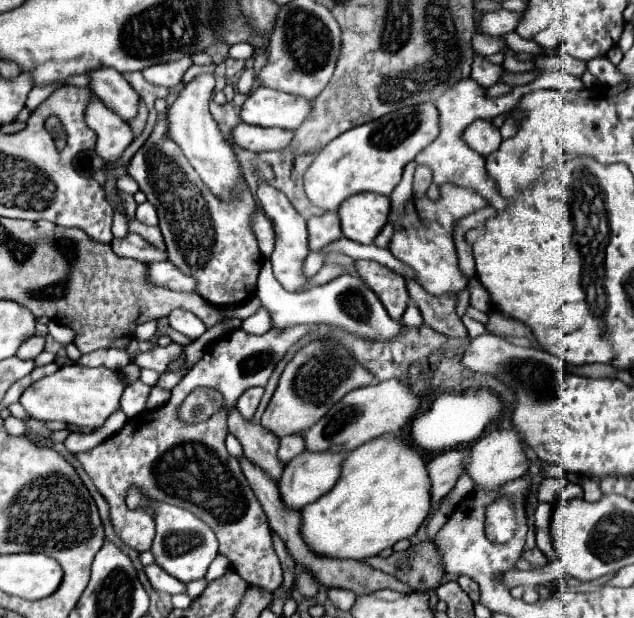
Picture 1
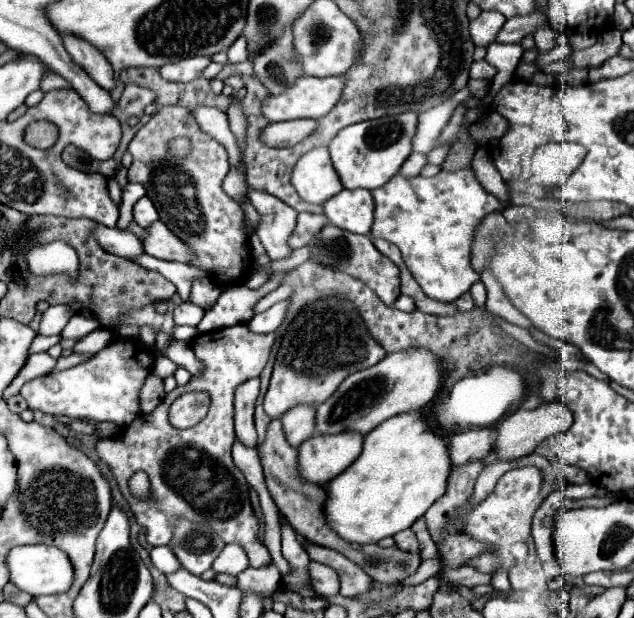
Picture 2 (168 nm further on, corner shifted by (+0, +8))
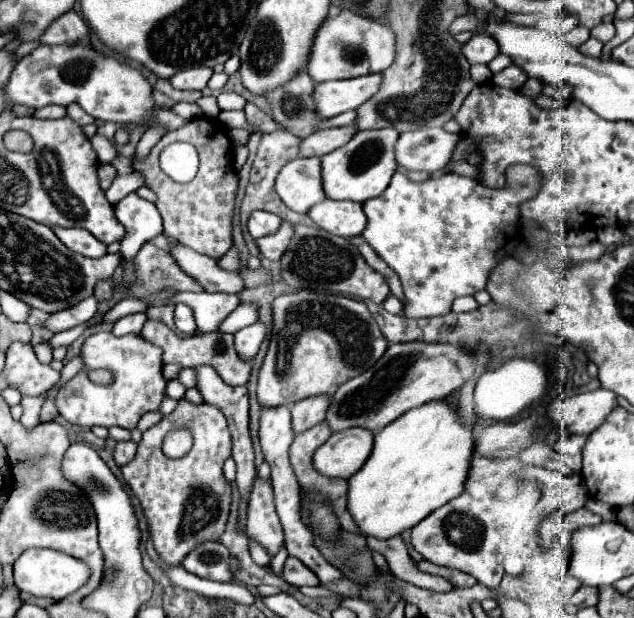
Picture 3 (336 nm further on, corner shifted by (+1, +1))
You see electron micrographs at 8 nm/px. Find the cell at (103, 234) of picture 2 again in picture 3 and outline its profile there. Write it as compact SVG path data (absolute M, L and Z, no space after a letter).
M53 227L53 231L61 239L61 243L75 253L81 253L81 255L93 257L93 259L99 259L99 257L107 255L107 245L103 241L99 241L93 233L87 233L85 229Z

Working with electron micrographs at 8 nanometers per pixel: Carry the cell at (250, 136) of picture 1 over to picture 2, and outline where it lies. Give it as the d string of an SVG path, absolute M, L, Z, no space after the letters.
M302 118L302 120L288 120L288 122L274 122L262 132L262 142L274 148L296 146L300 140L308 138L316 130L316 120Z

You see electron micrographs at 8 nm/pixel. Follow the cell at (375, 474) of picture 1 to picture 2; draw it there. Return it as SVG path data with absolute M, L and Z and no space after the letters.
M416 412L394 416L388 422L382 422L376 430L364 436L364 450L352 462L352 466L328 482L328 496L324 504L328 526L340 538L356 544L376 544L386 536L394 536L396 532L410 528L446 492L452 464L448 464L444 440L444 436L430 430L428 418Z

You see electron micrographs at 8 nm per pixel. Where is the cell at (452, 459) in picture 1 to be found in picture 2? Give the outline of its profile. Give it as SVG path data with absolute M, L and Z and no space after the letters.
M468 428L458 432L450 438L448 448L454 466L486 458L494 450L494 428Z

